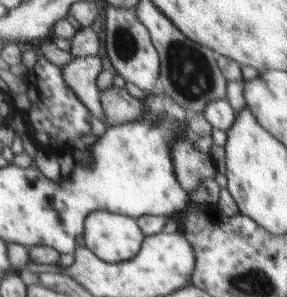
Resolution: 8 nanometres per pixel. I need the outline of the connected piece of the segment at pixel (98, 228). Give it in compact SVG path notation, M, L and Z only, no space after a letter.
M94 211L87 216L83 237L86 248L108 263L134 259L146 238L137 220L106 211Z

